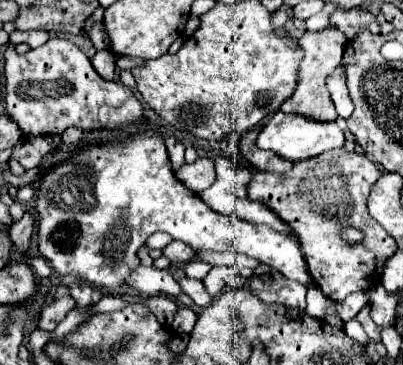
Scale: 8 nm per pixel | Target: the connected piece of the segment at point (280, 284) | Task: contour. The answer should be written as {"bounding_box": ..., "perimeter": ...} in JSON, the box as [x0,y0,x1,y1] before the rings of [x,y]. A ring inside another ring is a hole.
{"bounding_box":[248,267,306,309],"perimeter":[[[260,267],[260,269],[254,269],[250,281],[248,281],[248,287],[252,293],[256,293],[256,297],[264,303],[282,303],[286,307],[294,307],[294,309],[304,309],[306,307],[306,287],[302,283],[296,283],[296,281],[290,281],[286,277],[280,277],[280,275],[274,275],[274,281],[272,283],[260,283],[260,275],[264,273],[266,269]]]}

